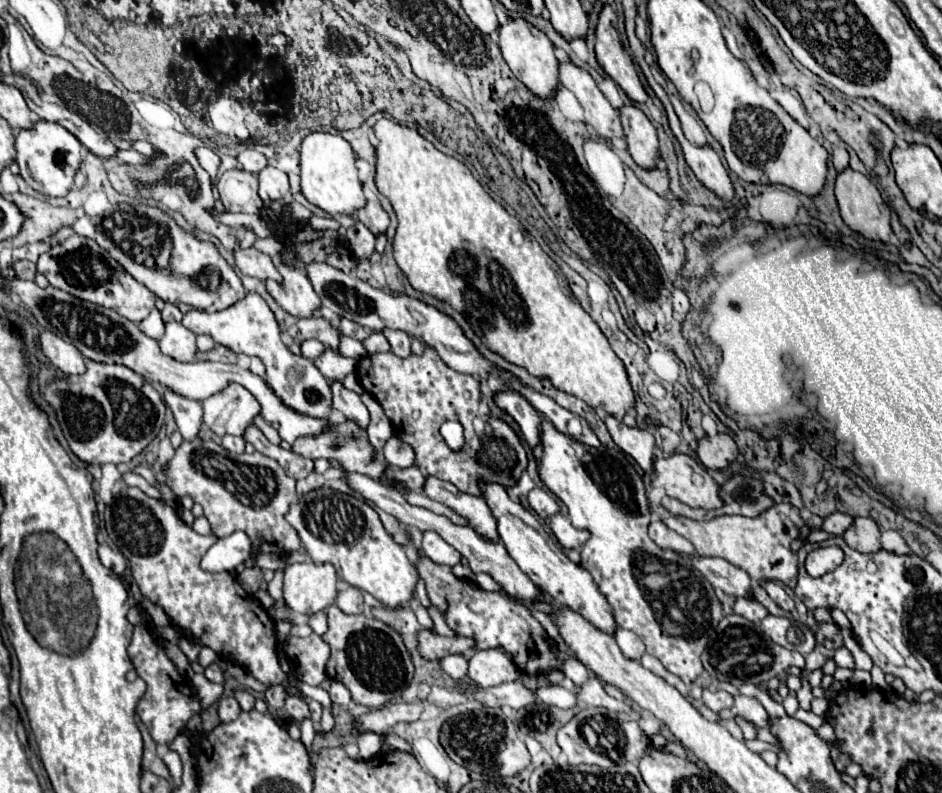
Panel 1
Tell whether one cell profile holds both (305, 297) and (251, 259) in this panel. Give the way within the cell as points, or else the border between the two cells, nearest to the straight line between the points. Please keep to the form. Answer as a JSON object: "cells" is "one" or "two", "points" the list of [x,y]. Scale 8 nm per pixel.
{"cells":"two","points":[[265,281],[270,279],[275,280],[276,282],[278,282],[278,284],[283,284],[282,275],[280,274],[280,272],[278,272],[274,260]]}

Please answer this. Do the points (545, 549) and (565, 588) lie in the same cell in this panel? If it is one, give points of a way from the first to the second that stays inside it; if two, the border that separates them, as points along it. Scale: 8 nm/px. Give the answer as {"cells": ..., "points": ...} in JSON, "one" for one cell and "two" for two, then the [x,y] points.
{"cells":"one","points":[[557,567],[566,587]]}

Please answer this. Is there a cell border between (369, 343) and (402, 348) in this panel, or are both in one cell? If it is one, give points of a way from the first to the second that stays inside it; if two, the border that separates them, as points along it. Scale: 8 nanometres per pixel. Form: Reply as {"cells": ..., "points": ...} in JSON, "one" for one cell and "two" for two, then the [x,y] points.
{"cells":"two","points":[[381,331],[381,333],[386,337],[386,340],[388,340],[388,342],[390,343],[391,351]]}

